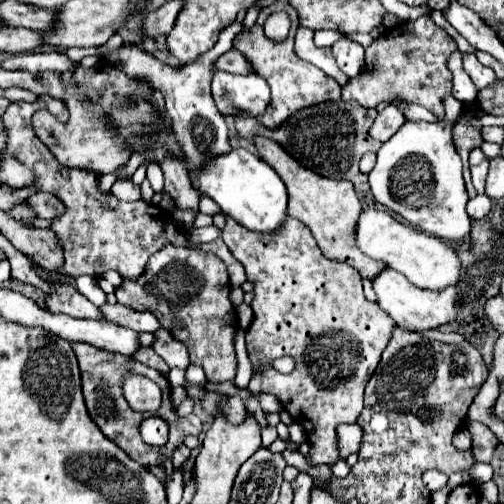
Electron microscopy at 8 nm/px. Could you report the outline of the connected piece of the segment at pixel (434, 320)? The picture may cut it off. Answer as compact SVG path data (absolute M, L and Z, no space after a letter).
M384 269L382 273L376 275L376 279L372 279L372 289L378 297L376 303L380 305L380 309L384 309L384 313L392 317L396 327L402 327L406 331L426 331L454 321L454 303L456 303L454 287L440 291L418 289L412 283L408 283L408 279L402 273Z

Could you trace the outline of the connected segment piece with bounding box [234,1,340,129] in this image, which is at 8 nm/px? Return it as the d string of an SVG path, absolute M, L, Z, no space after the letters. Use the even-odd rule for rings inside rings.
M276 1L270 7L264 7L260 11L260 17L258 17L258 21L256 21L256 25L250 33L242 33L234 41L234 47L240 49L250 59L252 69L260 77L264 77L268 81L270 89L272 89L272 99L270 99L268 109L264 113L260 113L260 117L256 117L256 121L260 121L268 129L276 129L276 125L284 123L292 113L296 113L300 109L306 109L306 107L312 107L312 105L318 105L318 103L324 103L324 101L336 101L340 97L340 85L336 85L336 81L332 81L332 77L328 77L324 71L320 71L318 67L300 59L294 53L296 27L298 27L296 9L290 3ZM276 11L286 11L290 15L292 27L290 27L290 33L284 41L272 41L264 35L264 21Z

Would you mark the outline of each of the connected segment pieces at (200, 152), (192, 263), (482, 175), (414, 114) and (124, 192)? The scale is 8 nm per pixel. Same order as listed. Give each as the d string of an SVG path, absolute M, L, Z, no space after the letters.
M234 21L232 25L222 30L216 45L200 55L196 61L182 65L182 67L170 67L156 59L154 55L146 53L138 45L122 45L116 51L110 51L104 55L116 69L122 73L128 73L128 77L140 77L140 81L148 81L154 89L162 91L164 101L166 101L166 117L172 121L172 129L192 165L202 165L206 159L228 153L232 147L228 143L228 127L220 111L216 109L216 103L212 101L212 91L210 91L210 81L212 81L212 61L231 49L235 37L241 32L242 22Z
M166 245L154 253L136 281L124 279L124 285L116 289L118 303L134 311L150 311L160 321L160 327L168 329L176 341L186 345L190 361L200 365L210 383L232 381L236 375L236 353L234 353L234 333L236 333L236 309L230 299L230 283L226 265L212 253Z
M484 159L480 165L472 167L472 177L474 177L474 187L478 193L484 193L484 185L486 185L486 173L488 173L488 161Z
M402 101L402 105L396 105L396 107L402 109L402 113L406 115L408 121L420 121L420 119L424 119L424 121L436 121L436 117L428 109L424 109L422 105L414 105L414 103Z
M116 181L110 189L114 197L120 197L120 201L138 201L140 199L140 187L134 187L132 181Z

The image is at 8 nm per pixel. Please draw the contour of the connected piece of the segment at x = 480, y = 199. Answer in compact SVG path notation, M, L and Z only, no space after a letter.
M476 195L474 199L468 201L468 215L476 221L476 219L484 219L490 213L492 201L486 195Z

